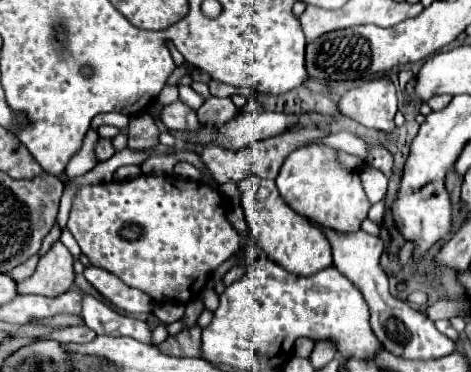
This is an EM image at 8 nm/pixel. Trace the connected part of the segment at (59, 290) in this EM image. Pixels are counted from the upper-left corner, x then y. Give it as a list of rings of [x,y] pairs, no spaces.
[[[57,242],[39,260],[35,274],[29,280],[17,284],[17,294],[39,294],[55,298],[71,290],[73,280],[73,256],[69,256],[69,250],[61,242]]]

